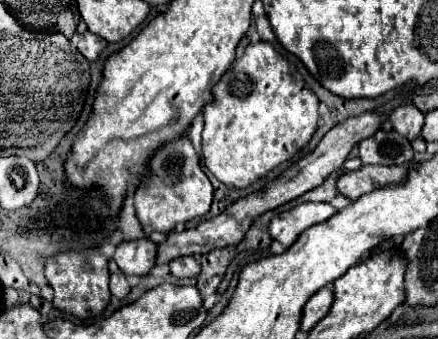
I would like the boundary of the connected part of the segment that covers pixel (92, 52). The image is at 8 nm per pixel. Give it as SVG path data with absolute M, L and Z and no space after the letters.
M87 30L85 34L79 34L79 44L77 44L77 48L79 48L79 52L81 52L87 60L95 60L105 46L107 46L107 42L105 42L101 36L97 36L97 34L89 32L89 30Z

